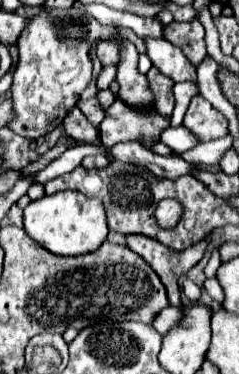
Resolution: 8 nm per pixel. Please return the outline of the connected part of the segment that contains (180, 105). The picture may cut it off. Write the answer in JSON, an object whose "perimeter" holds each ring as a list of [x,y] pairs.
{"perimeter":[[[192,82],[175,83],[173,95],[175,98],[175,107],[171,116],[171,127],[177,127],[182,124],[184,115],[189,107],[191,99],[198,94],[198,87]]]}

